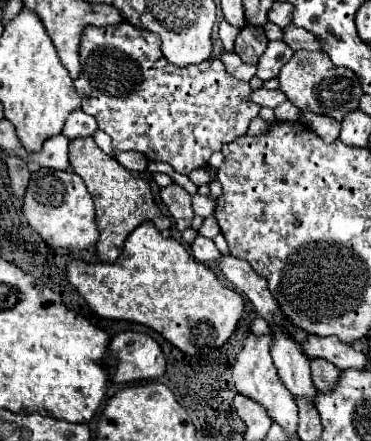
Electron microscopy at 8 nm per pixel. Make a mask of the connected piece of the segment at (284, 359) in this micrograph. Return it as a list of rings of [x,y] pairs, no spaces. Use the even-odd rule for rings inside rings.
[[[272,328],[272,334],[276,336],[276,342],[272,344],[270,354],[274,366],[278,368],[278,376],[294,398],[306,398],[306,402],[314,404],[318,390],[312,382],[306,354],[290,336],[282,334],[278,328]]]

